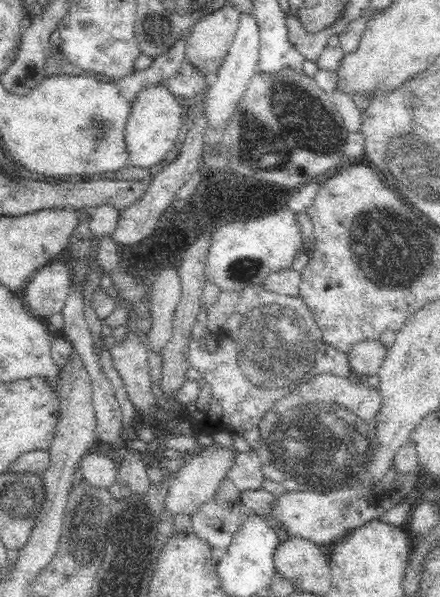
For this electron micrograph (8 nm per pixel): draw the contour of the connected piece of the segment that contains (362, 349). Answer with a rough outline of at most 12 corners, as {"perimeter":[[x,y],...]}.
{"perimeter":[[379,340],[355,344],[347,355],[360,377],[376,375],[387,349]]}

